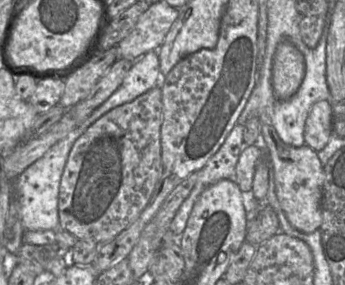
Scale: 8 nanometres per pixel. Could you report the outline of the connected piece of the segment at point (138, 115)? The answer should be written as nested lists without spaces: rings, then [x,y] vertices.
[[[159,84],[133,101],[104,114],[76,140],[69,153],[60,183],[59,228],[70,232],[78,239],[93,239],[98,244],[104,244],[133,224],[148,204],[164,171],[162,123],[162,87]]]

